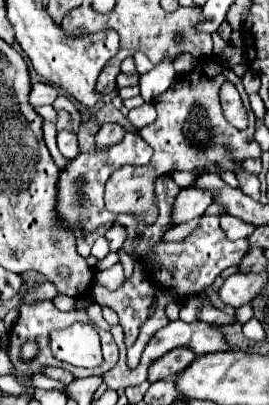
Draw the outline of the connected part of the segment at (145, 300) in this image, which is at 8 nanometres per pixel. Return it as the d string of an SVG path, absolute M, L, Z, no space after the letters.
M133 255L131 259L135 265L133 275L117 291L109 291L100 285L93 285L89 291L91 301L99 305L107 305L119 315L121 325L125 329L127 347L135 343L139 329L147 321L155 299L155 291L149 283L149 275L145 273L141 261L137 259L137 255Z

